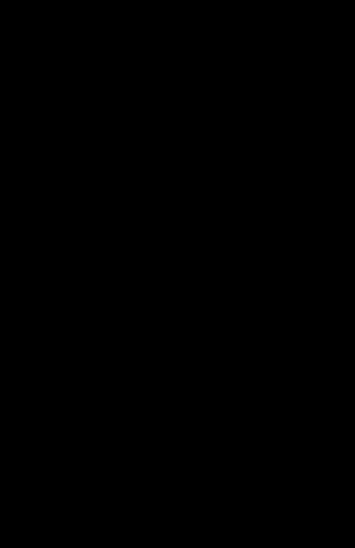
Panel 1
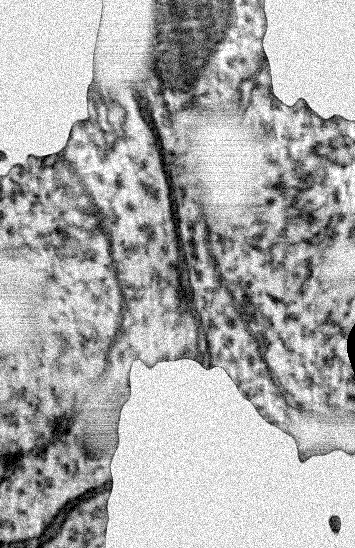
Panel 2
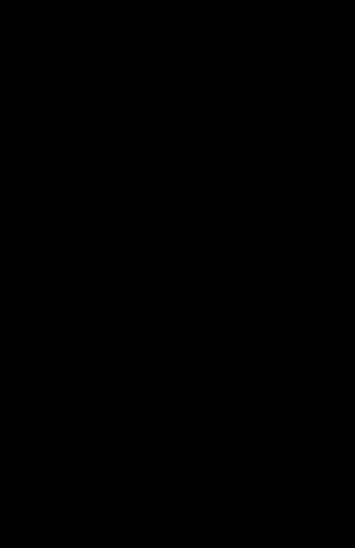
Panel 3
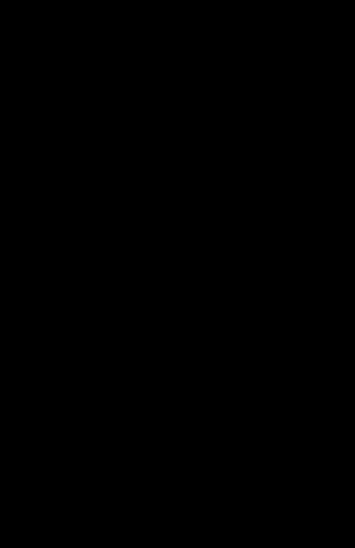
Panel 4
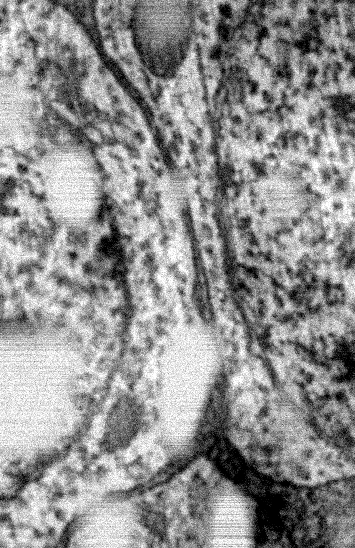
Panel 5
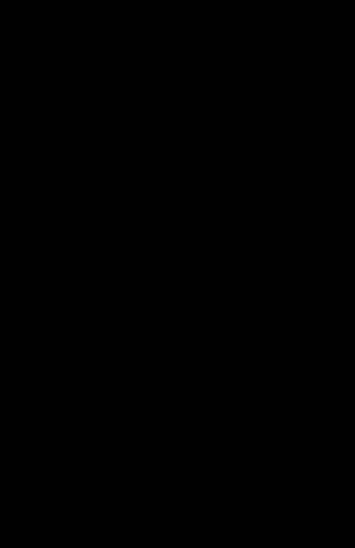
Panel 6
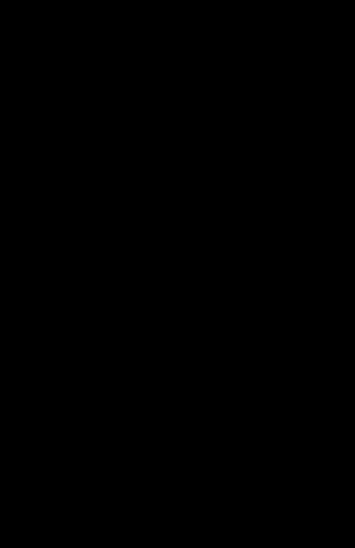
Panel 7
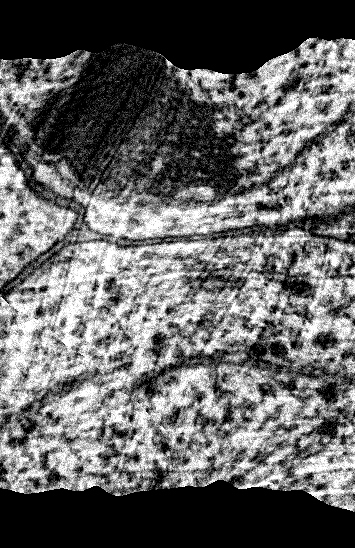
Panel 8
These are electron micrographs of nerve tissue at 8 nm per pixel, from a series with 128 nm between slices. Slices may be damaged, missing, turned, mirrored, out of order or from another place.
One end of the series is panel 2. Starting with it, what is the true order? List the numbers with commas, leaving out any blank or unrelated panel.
2, 5, 8

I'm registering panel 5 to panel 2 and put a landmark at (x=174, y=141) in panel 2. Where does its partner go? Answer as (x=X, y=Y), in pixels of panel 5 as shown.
(x=189, y=169)

